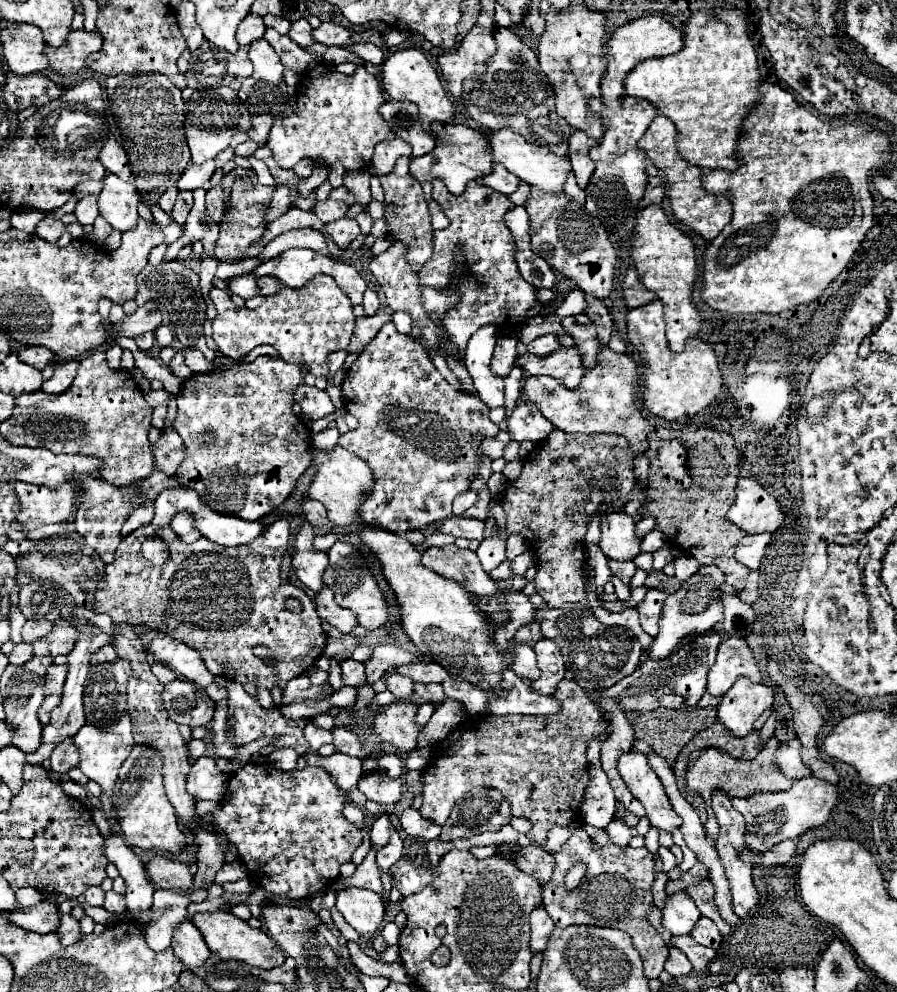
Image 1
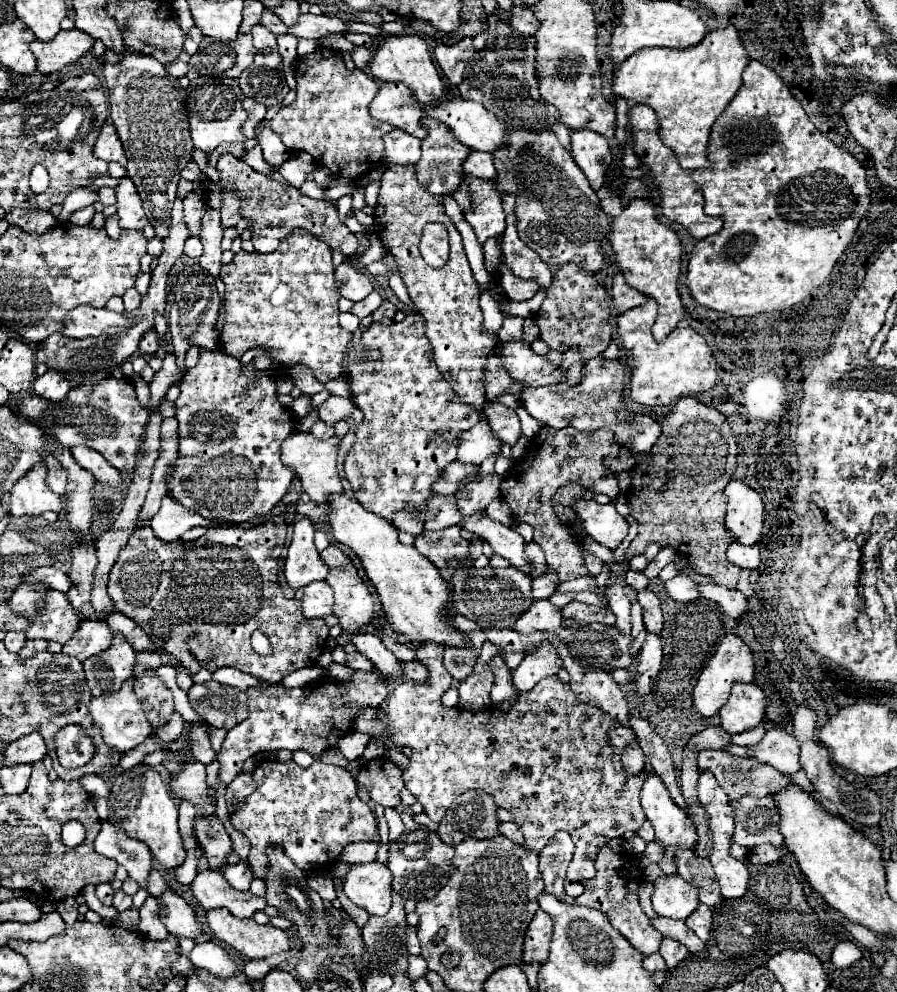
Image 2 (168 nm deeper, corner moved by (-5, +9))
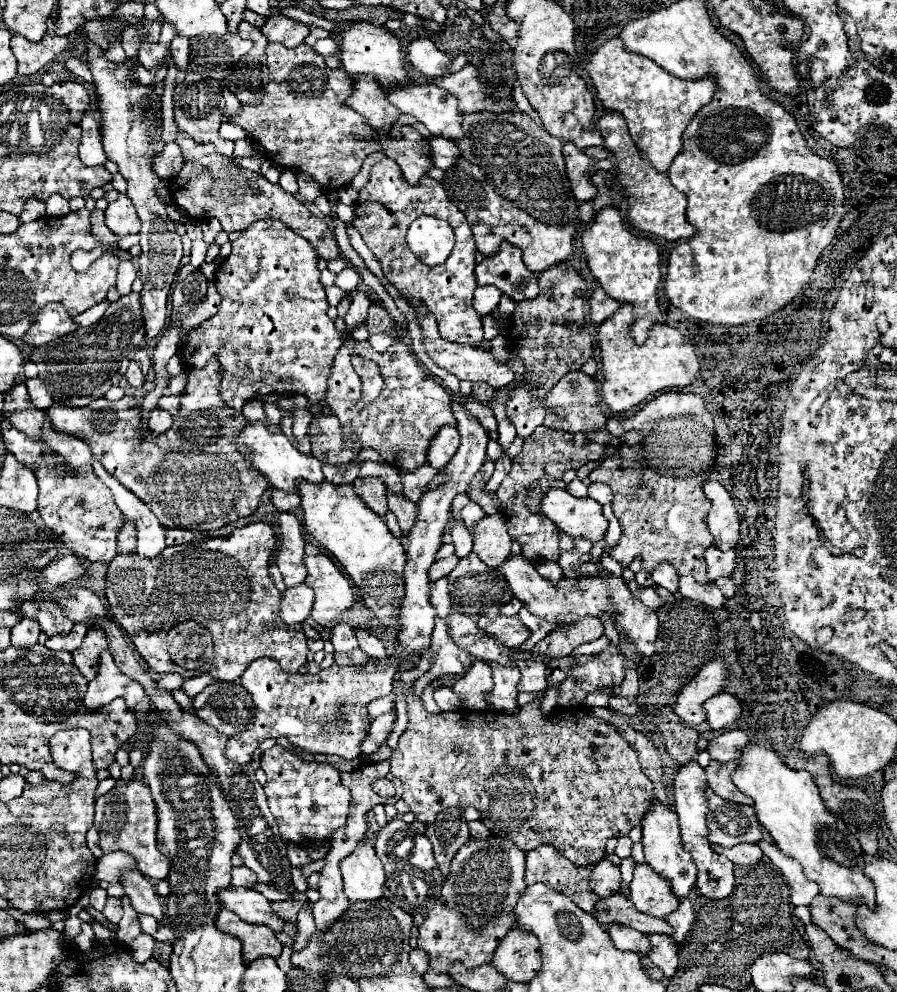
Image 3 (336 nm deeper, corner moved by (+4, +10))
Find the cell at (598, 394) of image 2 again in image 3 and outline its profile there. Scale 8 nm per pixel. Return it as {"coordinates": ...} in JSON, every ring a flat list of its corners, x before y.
{"coordinates":[[569,372,567,376,563,376,563,380,559,380,553,390,549,392,549,396,545,398,545,408,547,408,547,416,545,416,545,426,551,430,563,430,563,432,583,432,589,436,589,440,597,442,597,444,611,444,613,436,607,432,607,418,601,412,599,406,599,386,593,378,585,376,583,372]]}

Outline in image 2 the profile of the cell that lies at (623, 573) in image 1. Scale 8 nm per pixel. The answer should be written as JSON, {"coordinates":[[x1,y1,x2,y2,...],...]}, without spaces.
{"coordinates":[[628,569,628,573,626,573,626,583,628,583,630,587,634,587,636,591,640,591,640,589,644,589,644,587,648,585,648,579,646,579,646,575,644,575,642,571]]}

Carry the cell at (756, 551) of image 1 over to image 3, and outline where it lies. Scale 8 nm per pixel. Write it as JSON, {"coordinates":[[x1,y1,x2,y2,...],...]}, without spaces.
{"coordinates":[[715,546,707,548,703,554,703,558,707,562,707,580,715,582,721,576,731,576,733,566,735,566,735,556,737,556,737,550,721,552]]}

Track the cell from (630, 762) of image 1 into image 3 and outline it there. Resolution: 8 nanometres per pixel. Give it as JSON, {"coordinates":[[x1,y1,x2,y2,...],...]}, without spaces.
{"coordinates":[[659,800,651,802,649,814,643,820,643,852,645,852,645,862,669,882,671,892,679,900,691,894,691,890,695,888,695,880,697,880,695,862,691,860,691,854,683,850,681,836,679,836,679,822,677,822,675,812,665,808]]}

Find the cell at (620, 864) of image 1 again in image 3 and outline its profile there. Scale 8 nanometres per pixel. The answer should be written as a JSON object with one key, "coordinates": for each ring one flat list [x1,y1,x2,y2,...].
{"coordinates":[[537,846,525,852,525,882,543,882,565,896,575,896,575,902,589,914,595,914,595,902,599,900,587,890,587,878,593,866,575,866,551,846]]}

